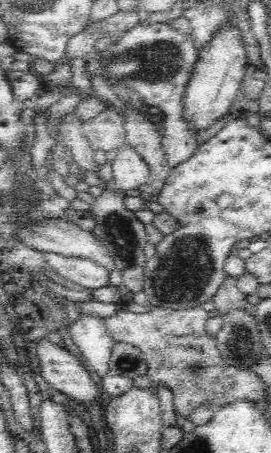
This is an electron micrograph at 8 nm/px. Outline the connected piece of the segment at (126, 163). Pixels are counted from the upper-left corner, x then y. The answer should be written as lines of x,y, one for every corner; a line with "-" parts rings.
124,145
112,160
111,183
124,196
131,195
131,191
141,190
143,185
147,185
149,177
147,164
130,146

